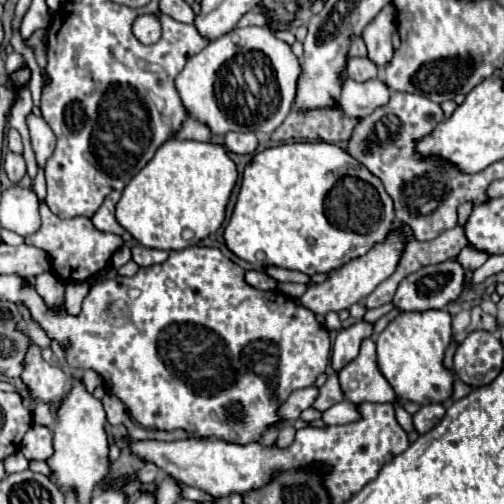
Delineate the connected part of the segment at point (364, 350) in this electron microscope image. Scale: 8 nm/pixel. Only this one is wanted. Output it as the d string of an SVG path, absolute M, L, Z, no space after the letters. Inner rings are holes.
M370 338L362 340L360 354L338 372L346 400L360 402L393 403L398 400L392 386L386 382L376 362L376 344Z

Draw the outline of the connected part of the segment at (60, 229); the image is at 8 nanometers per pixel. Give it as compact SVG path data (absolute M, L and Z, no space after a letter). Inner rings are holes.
M40 202L40 216L42 216L42 228L36 234L30 234L26 238L26 244L42 248L50 256L52 272L60 282L84 282L90 276L106 270L110 266L112 254L124 244L120 236L96 230L88 218L72 218L72 220L58 218L56 214L52 214L46 202Z

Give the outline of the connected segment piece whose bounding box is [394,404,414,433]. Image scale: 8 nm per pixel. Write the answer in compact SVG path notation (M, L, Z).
M394 404L395 414L398 424L406 430L407 433L414 430L414 424L412 424L412 415L408 414L400 404Z

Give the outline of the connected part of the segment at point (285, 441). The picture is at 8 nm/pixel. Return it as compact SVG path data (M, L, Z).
M286 424L284 428L280 428L280 434L278 434L278 440L276 440L276 444L280 446L280 448L286 448L286 446L290 446L292 444L292 440L294 440L294 426L290 426L290 424Z

